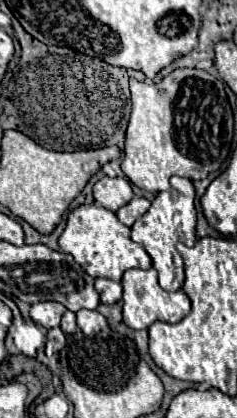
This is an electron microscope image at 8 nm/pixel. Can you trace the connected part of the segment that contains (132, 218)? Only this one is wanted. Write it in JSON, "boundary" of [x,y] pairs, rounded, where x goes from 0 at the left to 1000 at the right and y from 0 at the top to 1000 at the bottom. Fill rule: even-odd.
{"boundary":[[[570,471],[553,486],[536,486],[527,495],[511,495],[511,500],[494,505],[494,519],[502,519],[502,529],[511,529],[519,538],[553,543],[553,538],[578,529],[578,519],[595,519],[629,495],[637,495],[637,486],[629,486],[620,476]]]}

